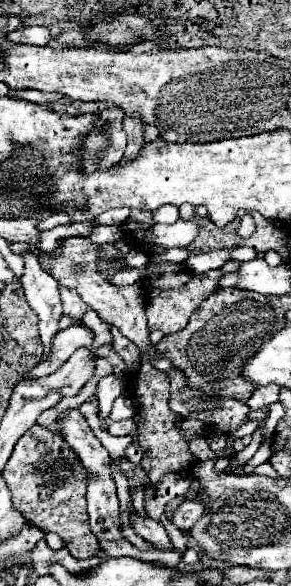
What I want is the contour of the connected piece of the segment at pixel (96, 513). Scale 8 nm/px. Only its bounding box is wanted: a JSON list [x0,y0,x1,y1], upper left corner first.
[57,410,121,540]

